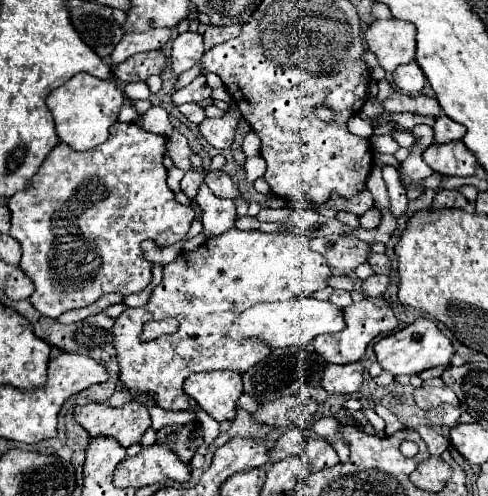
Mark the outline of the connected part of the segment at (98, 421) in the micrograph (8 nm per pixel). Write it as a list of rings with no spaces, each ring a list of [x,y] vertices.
[[[88,402],[74,408],[74,420],[90,434],[90,438],[114,438],[124,448],[140,442],[150,428],[148,408],[140,402],[128,402],[120,408],[112,408],[104,402]]]

